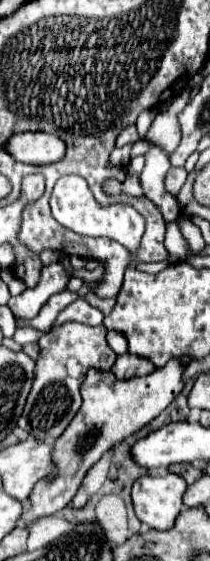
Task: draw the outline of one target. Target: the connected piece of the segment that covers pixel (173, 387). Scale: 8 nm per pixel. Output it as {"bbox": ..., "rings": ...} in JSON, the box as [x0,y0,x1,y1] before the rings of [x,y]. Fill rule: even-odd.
{"bbox":[20,359,192,523],"rings":[[[170,359],[166,367],[156,369],[152,375],[140,377],[138,381],[118,381],[112,371],[88,371],[82,383],[84,405],[66,427],[66,431],[52,445],[52,463],[56,475],[38,481],[30,495],[30,509],[22,513],[20,523],[34,521],[64,509],[76,495],[86,471],[114,445],[136,433],[140,427],[160,415],[172,399],[184,389],[182,375],[192,359]]]}

